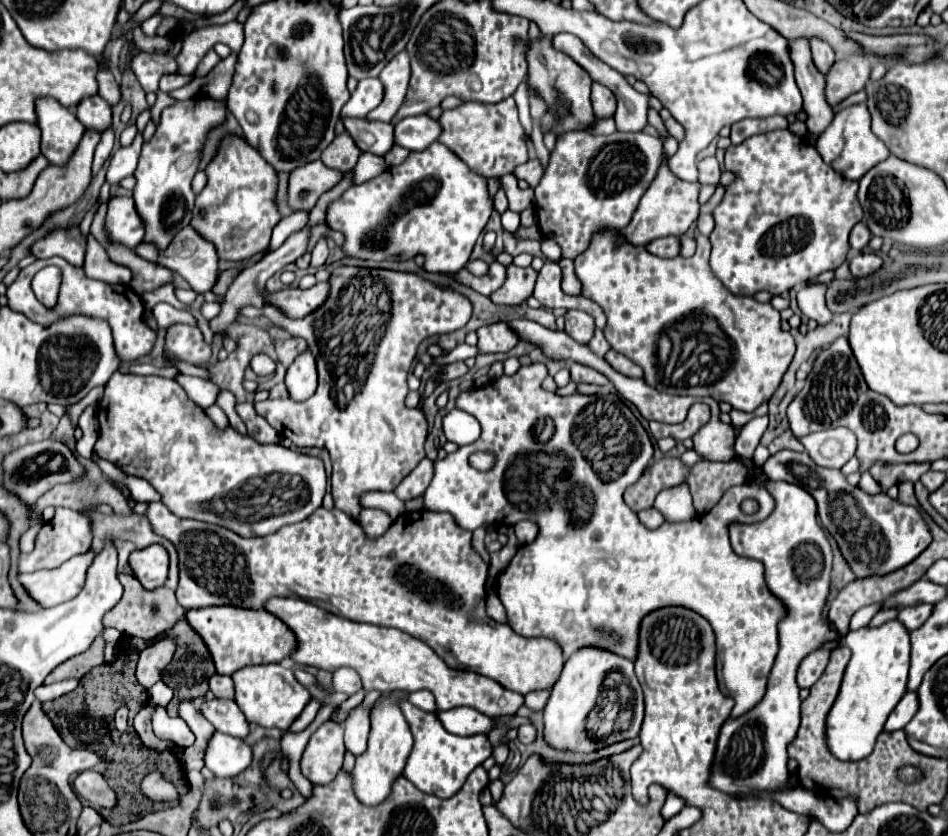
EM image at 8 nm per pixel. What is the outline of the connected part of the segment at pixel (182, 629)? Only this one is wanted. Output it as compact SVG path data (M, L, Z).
M186 620L178 622L166 636L176 642L176 654L174 654L172 662L166 666L162 680L174 688L174 700L168 704L168 714L178 716L178 704L180 702L202 698L208 692L208 680L210 680L210 676L216 674L216 668L214 668L208 646L204 644L204 640L194 632L194 628Z

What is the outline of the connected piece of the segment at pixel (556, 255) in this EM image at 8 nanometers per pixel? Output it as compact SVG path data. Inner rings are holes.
M542 238L542 252L552 262L558 262L562 258L562 252L560 252L558 244L554 240L548 240L548 238Z

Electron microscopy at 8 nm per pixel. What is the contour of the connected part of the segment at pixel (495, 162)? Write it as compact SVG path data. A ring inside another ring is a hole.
M506 98L496 104L464 102L454 110L444 110L438 120L444 128L438 142L448 146L456 156L466 162L472 172L480 174L486 180L512 174L516 166L528 162L528 136L518 120L518 108L514 98Z

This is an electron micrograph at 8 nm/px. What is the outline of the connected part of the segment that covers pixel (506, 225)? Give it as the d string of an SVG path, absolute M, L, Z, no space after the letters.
M509 209L506 210L501 215L501 224L504 230L515 232L520 225L520 214Z

